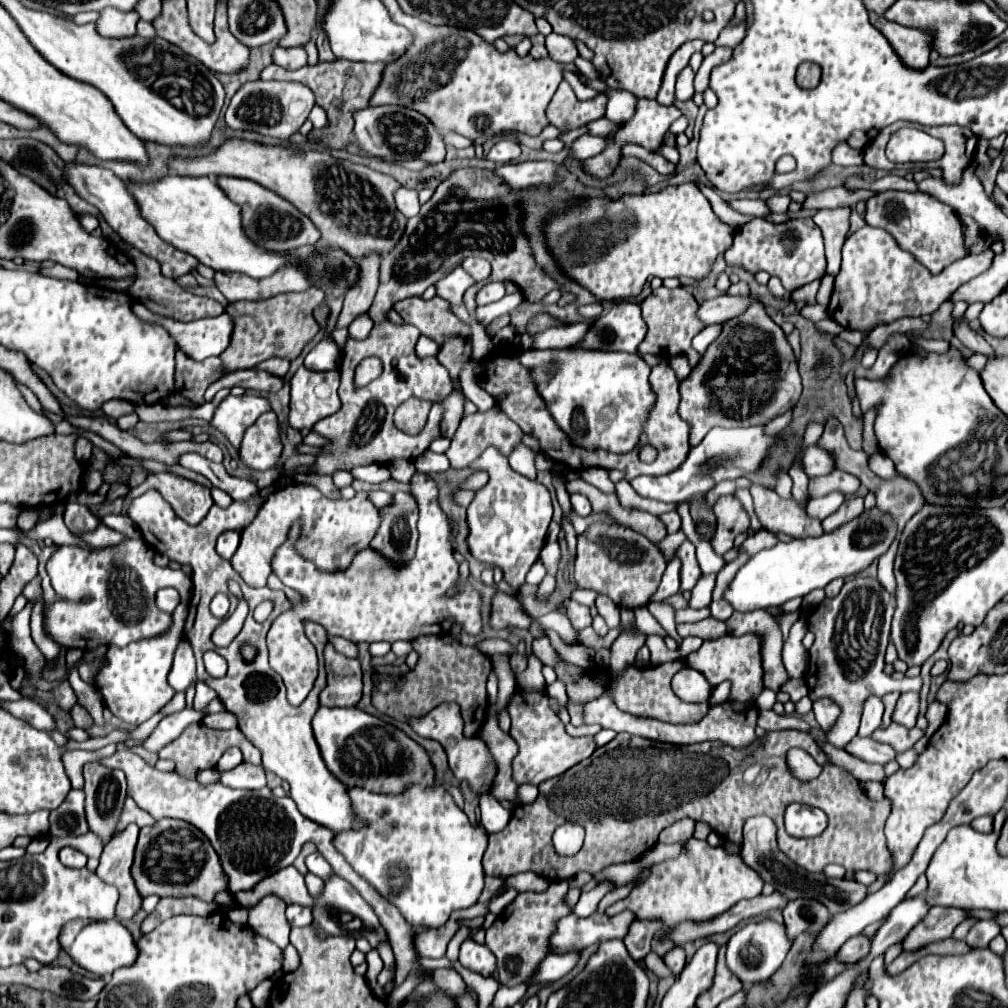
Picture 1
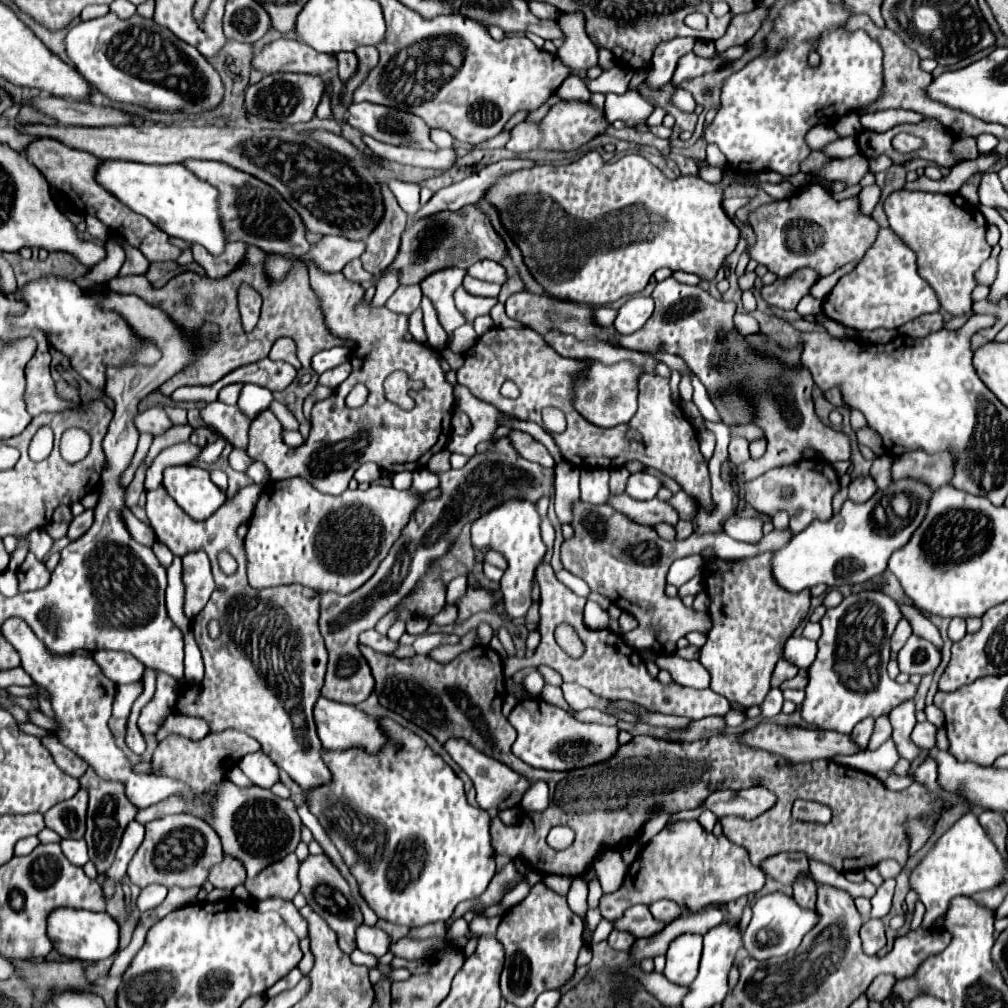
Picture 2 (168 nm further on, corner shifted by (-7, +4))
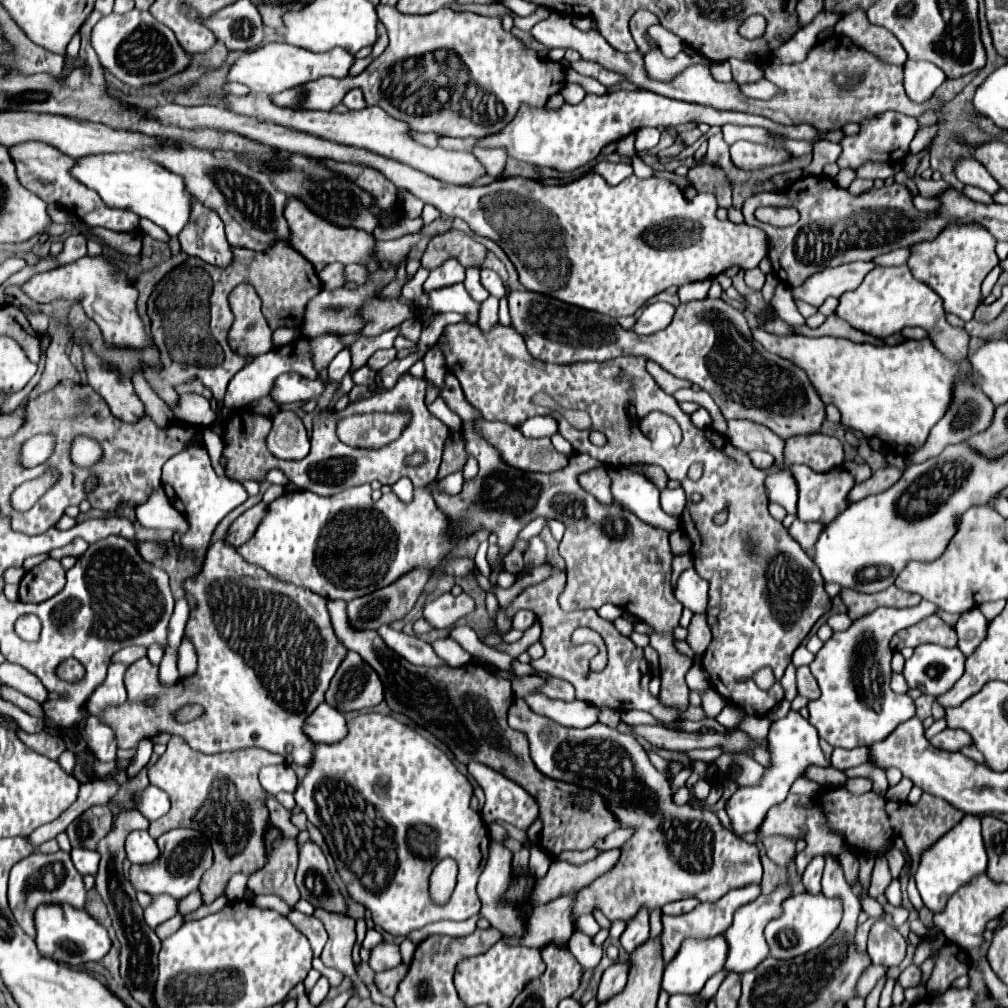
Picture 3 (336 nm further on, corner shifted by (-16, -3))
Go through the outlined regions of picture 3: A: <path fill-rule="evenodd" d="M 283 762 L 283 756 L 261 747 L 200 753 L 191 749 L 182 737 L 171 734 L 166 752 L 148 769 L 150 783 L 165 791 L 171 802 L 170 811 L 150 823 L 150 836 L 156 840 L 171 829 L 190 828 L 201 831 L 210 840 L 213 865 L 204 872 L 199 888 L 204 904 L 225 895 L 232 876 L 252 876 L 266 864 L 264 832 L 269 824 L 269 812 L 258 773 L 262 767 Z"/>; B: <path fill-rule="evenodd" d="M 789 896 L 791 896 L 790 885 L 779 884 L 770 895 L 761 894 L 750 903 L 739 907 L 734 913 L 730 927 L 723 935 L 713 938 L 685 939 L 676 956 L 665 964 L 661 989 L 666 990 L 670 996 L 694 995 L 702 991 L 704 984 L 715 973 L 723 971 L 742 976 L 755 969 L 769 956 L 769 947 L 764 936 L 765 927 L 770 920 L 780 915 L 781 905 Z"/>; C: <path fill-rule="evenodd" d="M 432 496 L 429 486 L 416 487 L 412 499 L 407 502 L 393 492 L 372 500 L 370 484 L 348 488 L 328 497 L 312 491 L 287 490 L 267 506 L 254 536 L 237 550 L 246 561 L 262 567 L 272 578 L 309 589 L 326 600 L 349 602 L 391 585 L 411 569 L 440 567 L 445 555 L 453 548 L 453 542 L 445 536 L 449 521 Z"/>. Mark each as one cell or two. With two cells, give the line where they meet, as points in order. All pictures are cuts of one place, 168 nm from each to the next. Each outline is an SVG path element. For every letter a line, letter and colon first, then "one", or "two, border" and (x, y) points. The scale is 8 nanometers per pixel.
A: one
B: two, border (723, 935), (727, 944), (727, 953), (722, 970)
C: one

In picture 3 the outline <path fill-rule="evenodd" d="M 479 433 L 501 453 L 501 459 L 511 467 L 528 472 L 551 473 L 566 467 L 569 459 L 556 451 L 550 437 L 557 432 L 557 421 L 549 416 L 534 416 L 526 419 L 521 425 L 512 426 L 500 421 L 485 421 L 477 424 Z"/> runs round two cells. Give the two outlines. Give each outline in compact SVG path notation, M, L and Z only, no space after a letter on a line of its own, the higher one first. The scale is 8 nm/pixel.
M534 416L526 419L517 428L529 438L550 438L557 432L557 421L549 416Z
M483 418L477 424L477 428L479 428L479 433L501 453L501 459L504 459L505 463L508 463L511 467L521 469L521 471L551 473L552 471L563 469L569 461L563 453L556 451L551 439L548 437L525 437L517 426L508 425L508 423L500 421L485 421Z

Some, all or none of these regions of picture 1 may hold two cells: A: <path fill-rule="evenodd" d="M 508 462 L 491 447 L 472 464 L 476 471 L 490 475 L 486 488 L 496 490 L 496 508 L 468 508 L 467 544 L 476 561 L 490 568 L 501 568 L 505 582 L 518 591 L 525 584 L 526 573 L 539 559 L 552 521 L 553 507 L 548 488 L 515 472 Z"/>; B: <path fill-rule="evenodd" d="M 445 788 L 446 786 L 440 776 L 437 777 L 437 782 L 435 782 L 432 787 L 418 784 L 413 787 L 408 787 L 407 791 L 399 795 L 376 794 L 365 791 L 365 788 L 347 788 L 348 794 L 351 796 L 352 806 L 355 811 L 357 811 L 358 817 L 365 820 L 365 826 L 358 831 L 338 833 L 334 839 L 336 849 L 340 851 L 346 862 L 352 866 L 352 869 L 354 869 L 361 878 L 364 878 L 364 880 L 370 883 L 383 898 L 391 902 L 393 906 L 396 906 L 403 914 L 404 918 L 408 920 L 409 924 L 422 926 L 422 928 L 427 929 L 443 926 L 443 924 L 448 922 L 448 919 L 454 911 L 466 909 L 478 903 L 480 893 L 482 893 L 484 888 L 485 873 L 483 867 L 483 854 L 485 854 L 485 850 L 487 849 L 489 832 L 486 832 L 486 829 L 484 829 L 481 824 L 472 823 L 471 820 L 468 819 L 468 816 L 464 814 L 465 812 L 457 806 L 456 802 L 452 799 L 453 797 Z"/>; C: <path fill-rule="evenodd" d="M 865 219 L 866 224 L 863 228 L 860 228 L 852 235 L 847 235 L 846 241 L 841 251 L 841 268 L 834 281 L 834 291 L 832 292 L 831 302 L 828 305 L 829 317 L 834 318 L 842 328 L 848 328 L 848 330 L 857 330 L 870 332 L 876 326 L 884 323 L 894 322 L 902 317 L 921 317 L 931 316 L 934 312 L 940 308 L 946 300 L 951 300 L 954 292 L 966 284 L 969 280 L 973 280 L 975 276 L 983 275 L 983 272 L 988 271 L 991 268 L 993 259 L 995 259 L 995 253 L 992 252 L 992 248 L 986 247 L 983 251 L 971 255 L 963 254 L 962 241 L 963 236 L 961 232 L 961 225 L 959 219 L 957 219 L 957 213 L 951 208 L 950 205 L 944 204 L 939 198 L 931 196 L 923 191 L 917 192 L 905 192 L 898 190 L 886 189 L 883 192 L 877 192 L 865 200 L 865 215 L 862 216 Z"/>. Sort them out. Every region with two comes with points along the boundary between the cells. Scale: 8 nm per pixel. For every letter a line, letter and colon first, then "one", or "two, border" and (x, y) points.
A: one
B: one
C: two, border (866, 224), (885, 230), (903, 249), (935, 274), (963, 254)

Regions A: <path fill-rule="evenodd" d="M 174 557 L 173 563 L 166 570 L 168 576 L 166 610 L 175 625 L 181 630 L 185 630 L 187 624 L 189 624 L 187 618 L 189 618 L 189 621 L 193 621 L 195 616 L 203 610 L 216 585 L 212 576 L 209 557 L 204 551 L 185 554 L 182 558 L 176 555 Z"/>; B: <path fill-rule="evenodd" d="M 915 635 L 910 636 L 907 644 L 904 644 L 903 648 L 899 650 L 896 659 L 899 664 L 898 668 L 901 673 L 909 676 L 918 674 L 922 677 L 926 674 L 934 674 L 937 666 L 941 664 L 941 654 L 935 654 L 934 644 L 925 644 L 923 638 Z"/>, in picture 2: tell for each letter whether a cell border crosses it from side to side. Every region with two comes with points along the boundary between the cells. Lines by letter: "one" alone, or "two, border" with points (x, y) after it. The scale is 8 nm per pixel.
A: two, border (182, 558), (183, 613), (186, 618)
B: one

